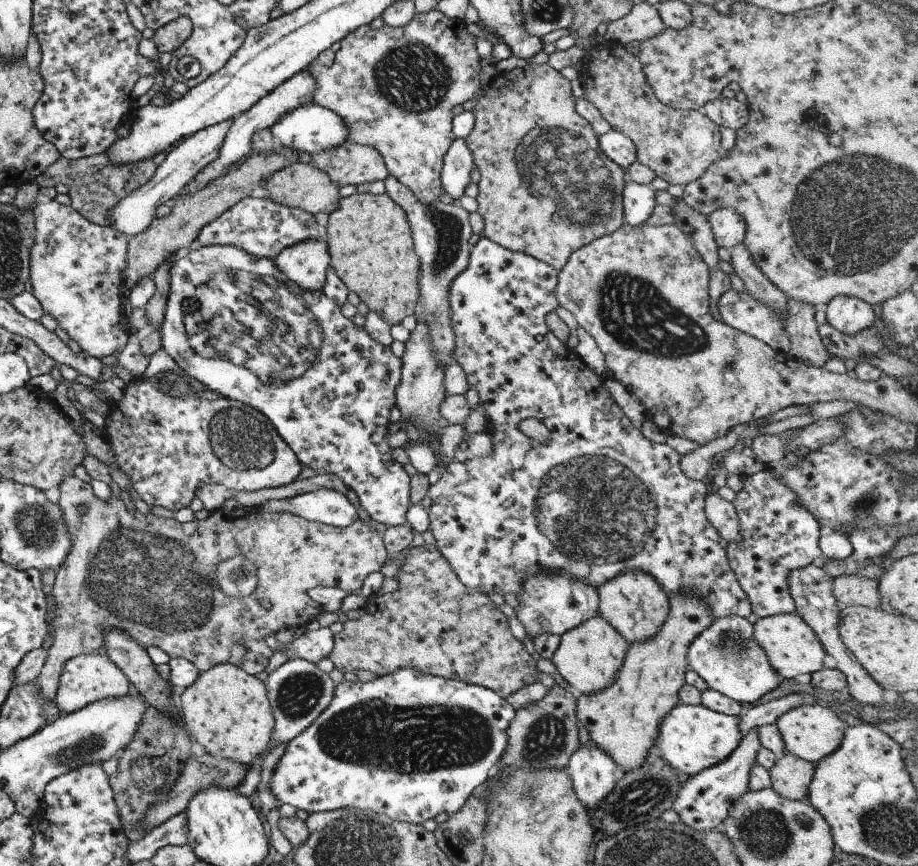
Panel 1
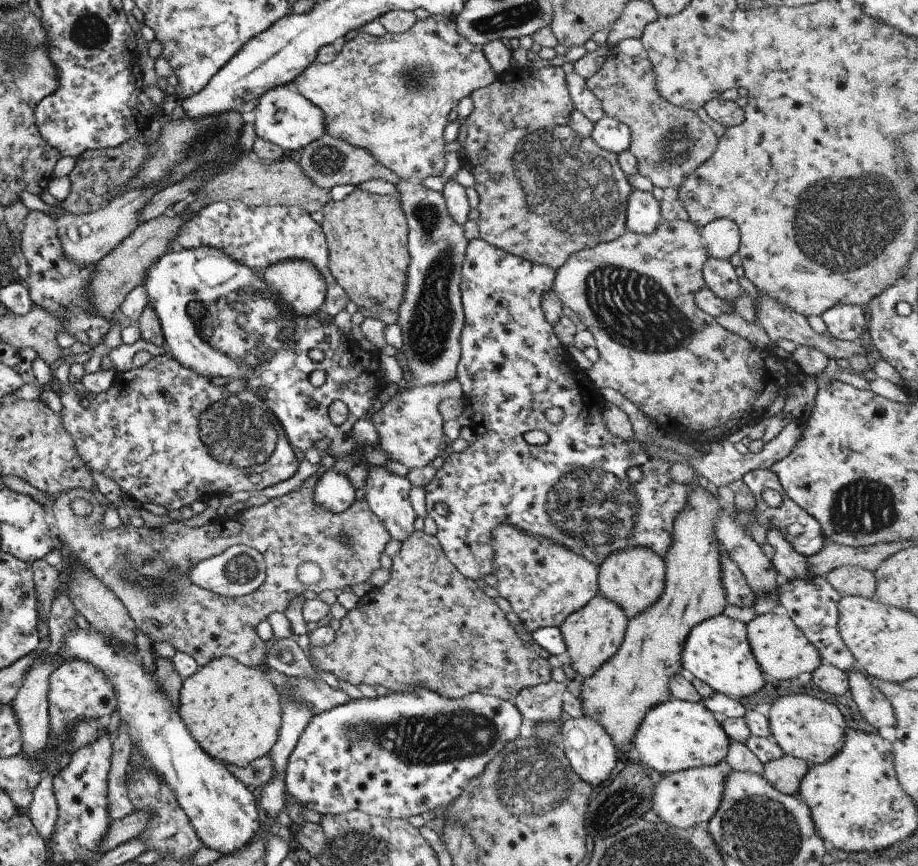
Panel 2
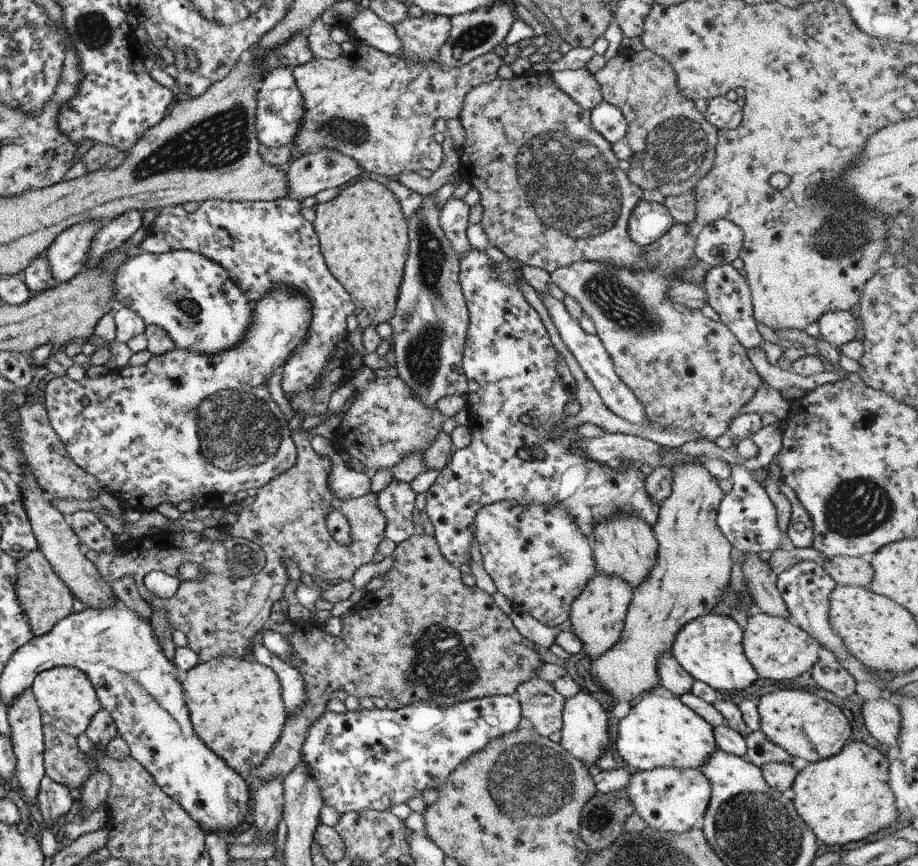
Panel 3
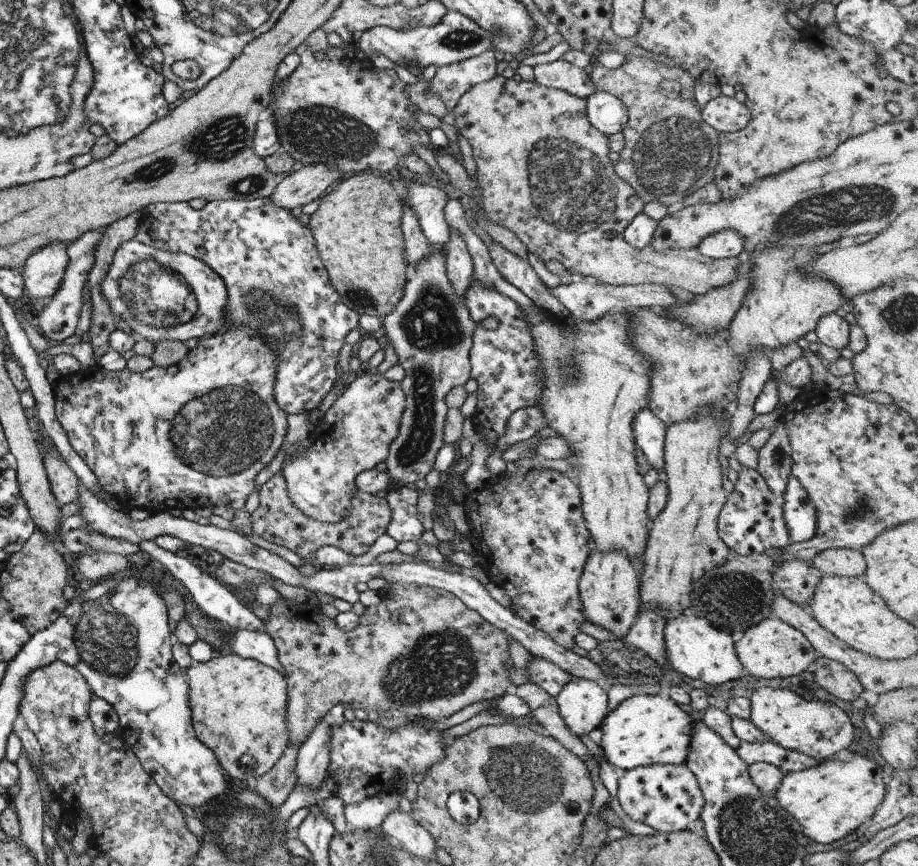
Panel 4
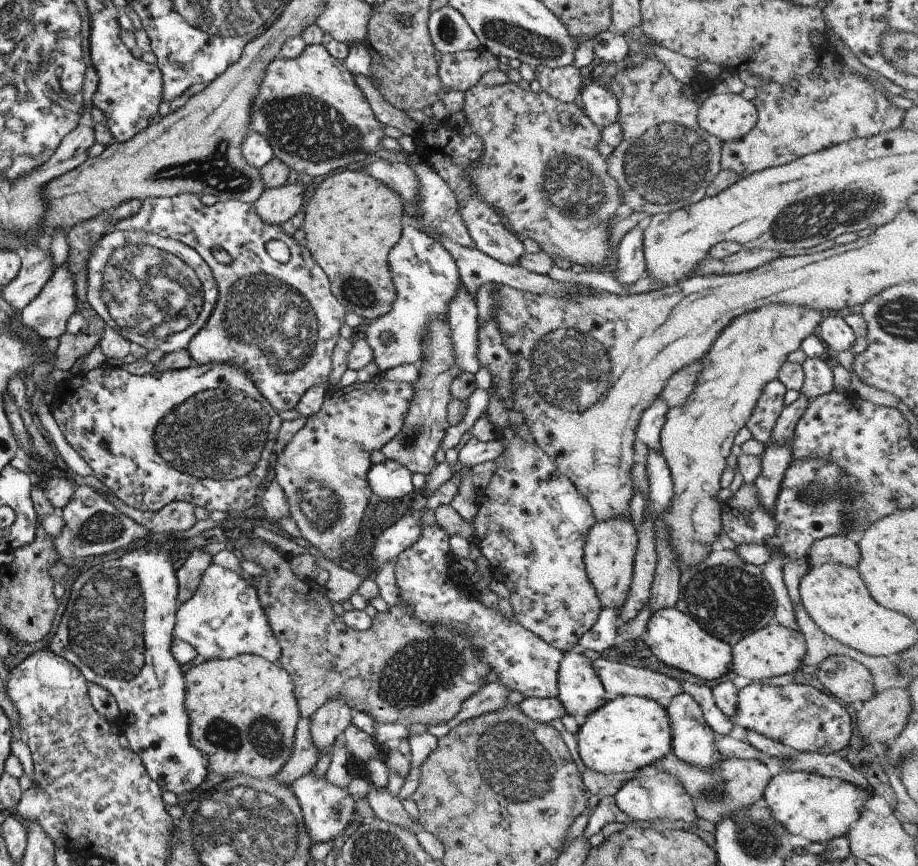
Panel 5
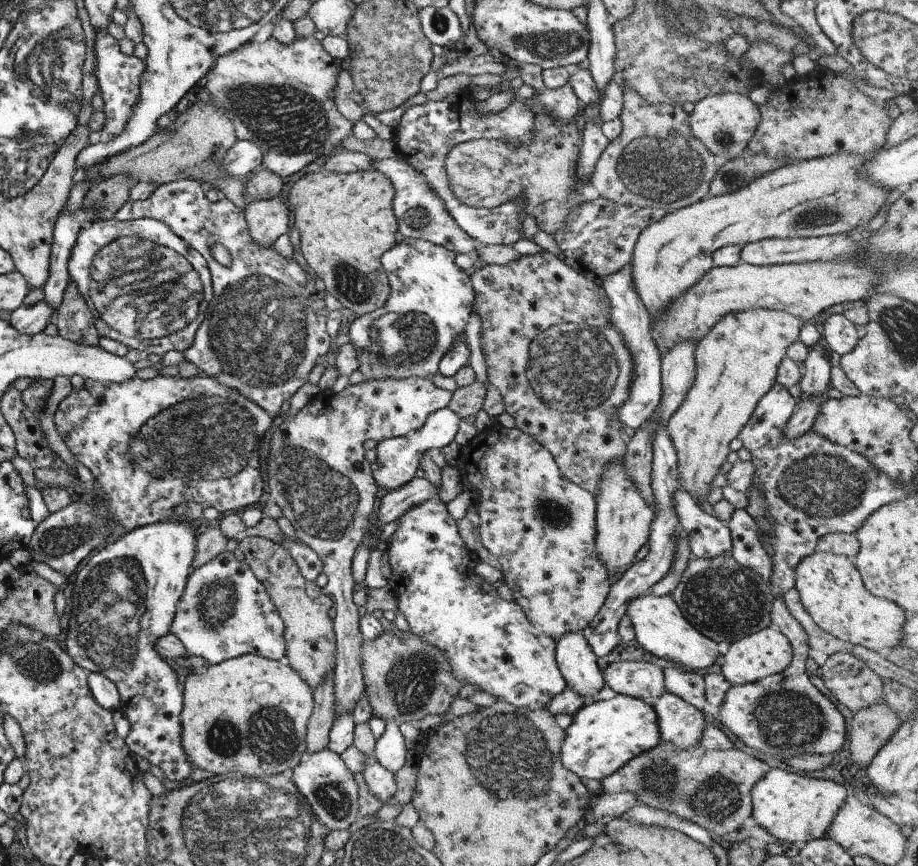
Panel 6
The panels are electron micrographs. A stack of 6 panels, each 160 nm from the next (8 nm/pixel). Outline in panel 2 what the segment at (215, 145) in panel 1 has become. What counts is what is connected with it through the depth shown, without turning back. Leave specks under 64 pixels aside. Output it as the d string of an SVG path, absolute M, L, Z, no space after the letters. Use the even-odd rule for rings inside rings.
M147 185L140 189L127 189L114 196L106 205L90 213L84 215L61 214L61 220L56 224L56 233L66 257L77 266L95 265L102 256L113 250L137 228L137 225L140 225L138 213L144 204L147 204L148 199L159 191L160 188L155 185Z

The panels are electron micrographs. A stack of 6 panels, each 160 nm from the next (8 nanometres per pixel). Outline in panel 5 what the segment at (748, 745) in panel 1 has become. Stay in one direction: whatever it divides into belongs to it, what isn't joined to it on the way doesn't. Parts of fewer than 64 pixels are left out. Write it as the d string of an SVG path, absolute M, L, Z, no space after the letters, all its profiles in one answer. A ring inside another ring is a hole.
M658 771L653 776L634 776L626 780L614 794L616 807L633 821L647 820L657 826L691 825L696 820L693 799L683 786L667 771Z

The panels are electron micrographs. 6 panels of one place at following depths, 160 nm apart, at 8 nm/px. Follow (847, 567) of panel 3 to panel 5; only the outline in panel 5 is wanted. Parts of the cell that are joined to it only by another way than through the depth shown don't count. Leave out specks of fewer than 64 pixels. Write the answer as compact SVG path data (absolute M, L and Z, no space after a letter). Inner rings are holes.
M837 535L814 540L807 552L808 564L811 567L835 563L855 569L859 557L858 545L846 536Z

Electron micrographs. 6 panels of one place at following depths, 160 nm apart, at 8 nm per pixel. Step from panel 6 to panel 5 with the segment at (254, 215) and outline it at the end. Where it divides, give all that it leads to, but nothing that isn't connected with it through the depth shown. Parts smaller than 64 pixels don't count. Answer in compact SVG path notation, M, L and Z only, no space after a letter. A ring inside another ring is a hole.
M292 177L281 186L265 189L254 202L257 216L266 223L280 226L302 209L308 182L307 178Z

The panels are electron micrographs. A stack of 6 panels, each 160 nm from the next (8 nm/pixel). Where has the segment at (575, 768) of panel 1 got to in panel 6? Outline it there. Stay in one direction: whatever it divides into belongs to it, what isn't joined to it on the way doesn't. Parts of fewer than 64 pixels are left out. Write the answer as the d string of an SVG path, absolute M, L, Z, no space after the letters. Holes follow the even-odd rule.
M567 633L556 640L554 659L567 688L587 702L601 690L602 674L582 633Z

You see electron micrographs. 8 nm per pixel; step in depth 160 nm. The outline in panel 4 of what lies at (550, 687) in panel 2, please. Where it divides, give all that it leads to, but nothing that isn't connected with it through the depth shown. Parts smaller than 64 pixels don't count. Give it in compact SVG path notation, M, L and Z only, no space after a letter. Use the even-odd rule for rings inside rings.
M529 682L517 685L511 692L525 701L530 708L532 718L535 718L551 737L584 762L588 753L587 748L566 729L559 716L555 697L545 692L540 686Z

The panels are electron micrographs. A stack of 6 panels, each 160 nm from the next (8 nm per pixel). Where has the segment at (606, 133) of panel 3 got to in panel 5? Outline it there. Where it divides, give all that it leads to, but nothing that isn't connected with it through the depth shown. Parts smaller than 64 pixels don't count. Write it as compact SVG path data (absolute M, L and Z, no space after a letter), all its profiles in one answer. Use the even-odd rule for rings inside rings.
M593 82L581 88L579 94L581 110L600 129L618 119L617 99L605 87Z

